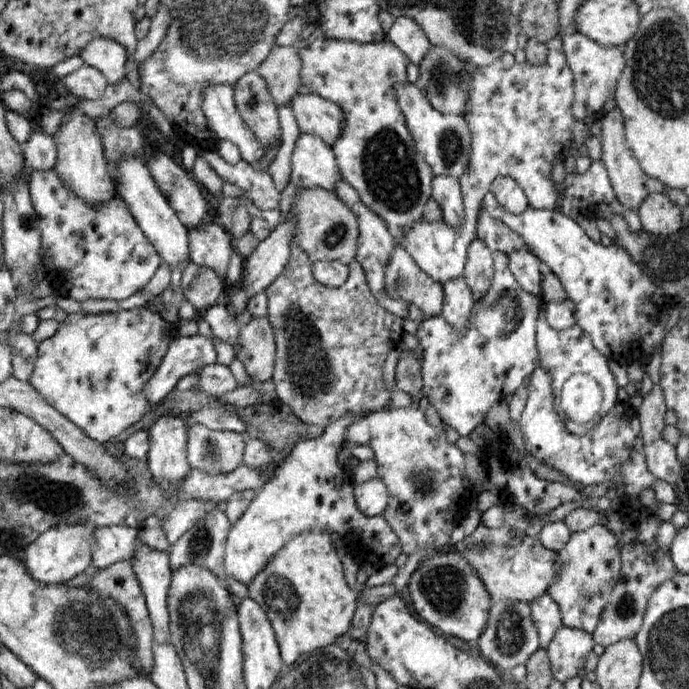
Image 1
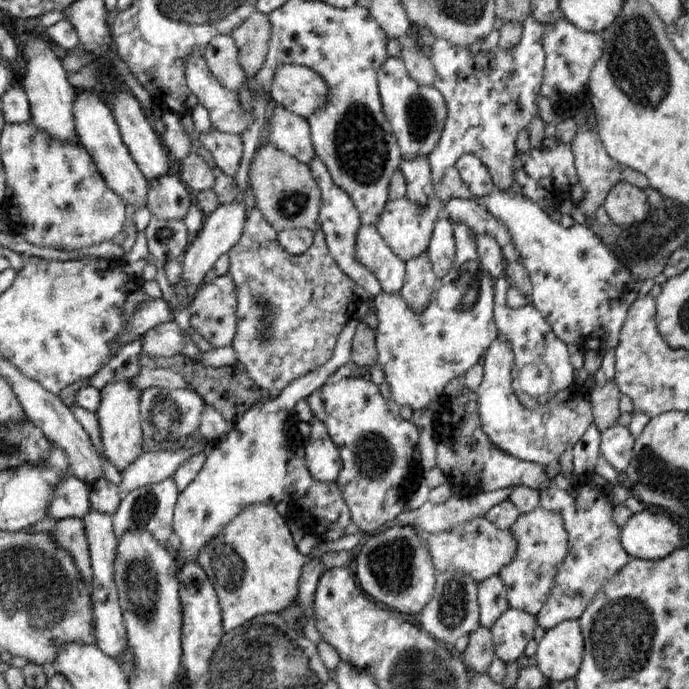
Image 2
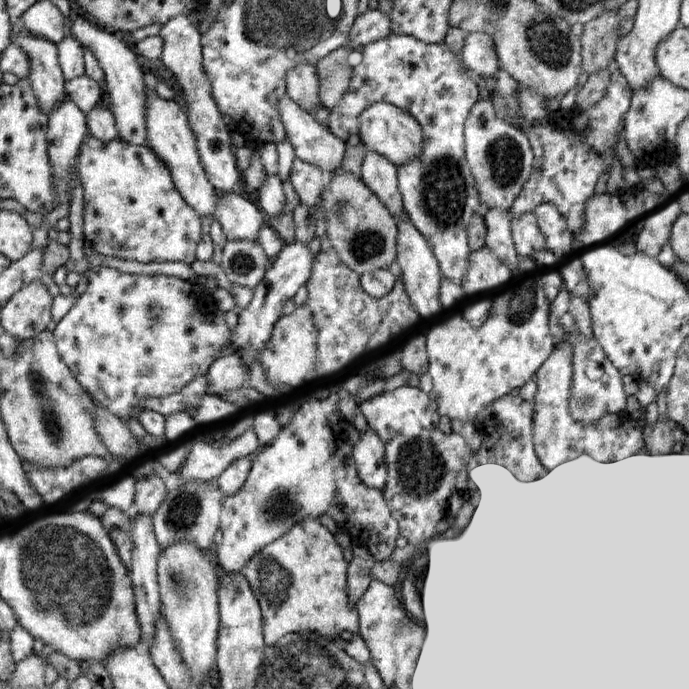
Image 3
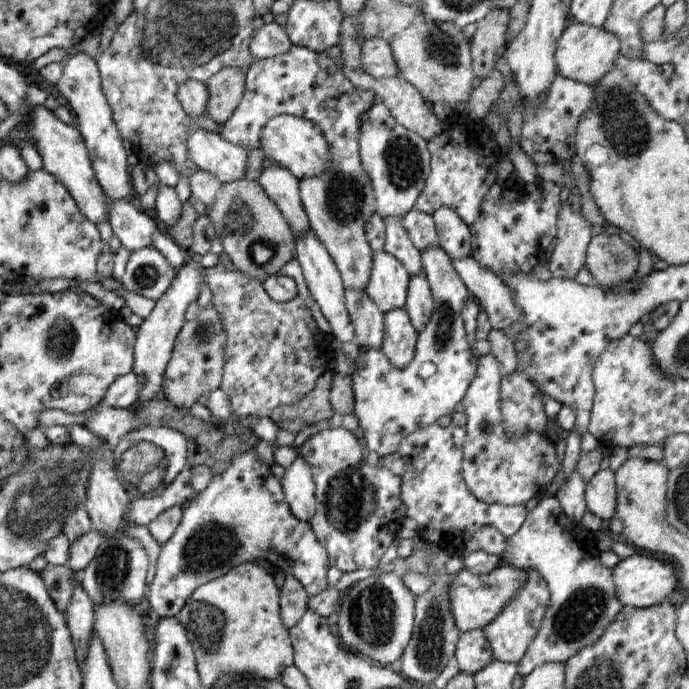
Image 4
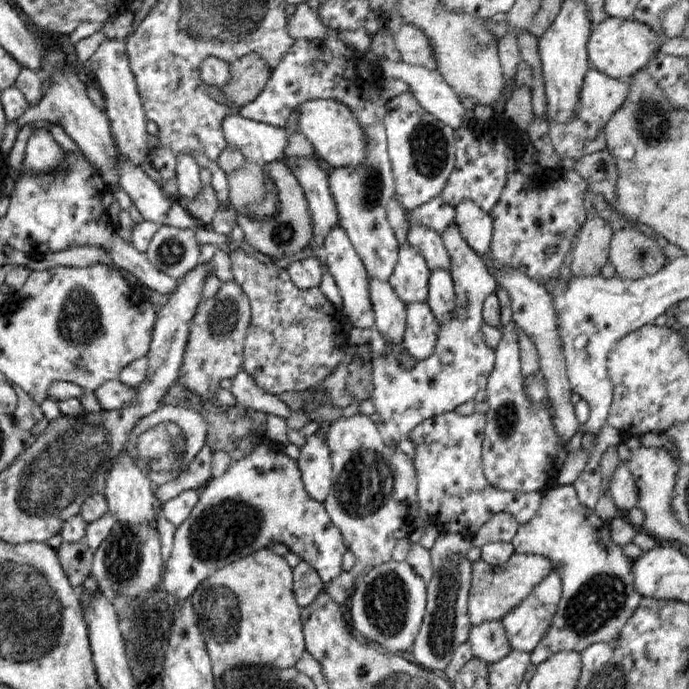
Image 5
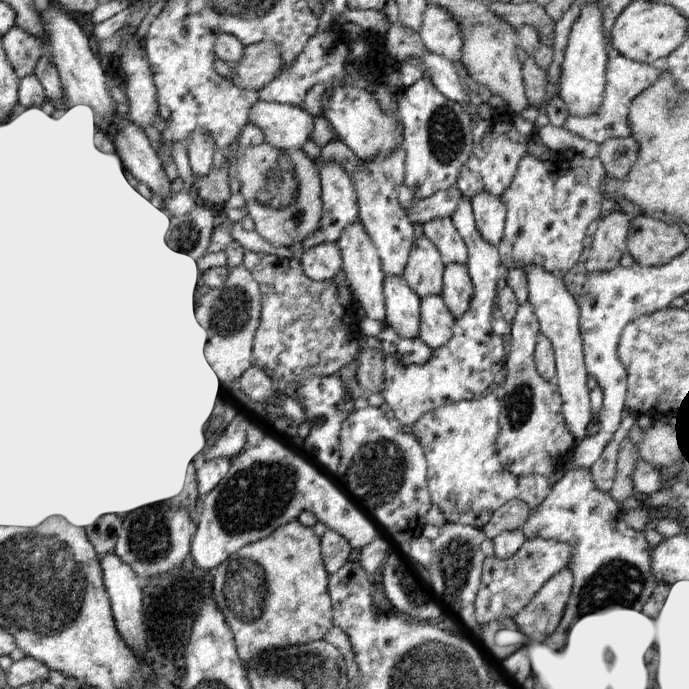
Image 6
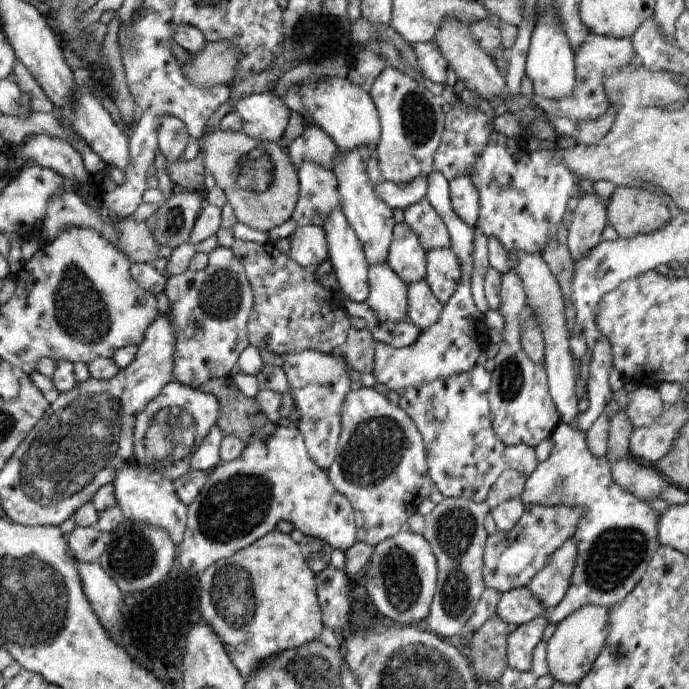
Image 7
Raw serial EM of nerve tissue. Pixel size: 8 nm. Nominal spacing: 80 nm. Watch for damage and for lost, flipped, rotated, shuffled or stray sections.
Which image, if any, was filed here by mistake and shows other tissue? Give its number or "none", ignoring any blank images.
none

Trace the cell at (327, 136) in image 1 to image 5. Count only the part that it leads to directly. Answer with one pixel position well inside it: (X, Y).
(330, 127)

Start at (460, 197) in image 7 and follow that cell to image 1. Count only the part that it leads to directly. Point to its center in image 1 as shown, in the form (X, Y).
(511, 196)

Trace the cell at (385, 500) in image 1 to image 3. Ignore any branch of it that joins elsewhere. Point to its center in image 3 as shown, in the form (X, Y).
(369, 452)

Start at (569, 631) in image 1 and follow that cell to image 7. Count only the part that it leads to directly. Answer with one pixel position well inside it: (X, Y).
(523, 641)

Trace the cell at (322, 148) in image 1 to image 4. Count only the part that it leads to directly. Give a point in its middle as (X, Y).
(279, 185)

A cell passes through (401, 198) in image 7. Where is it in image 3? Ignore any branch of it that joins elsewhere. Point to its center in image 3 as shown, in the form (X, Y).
(527, 237)

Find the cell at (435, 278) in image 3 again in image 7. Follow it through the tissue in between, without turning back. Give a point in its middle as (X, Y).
(345, 251)

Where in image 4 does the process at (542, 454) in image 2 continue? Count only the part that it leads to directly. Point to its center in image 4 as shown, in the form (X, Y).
(505, 469)

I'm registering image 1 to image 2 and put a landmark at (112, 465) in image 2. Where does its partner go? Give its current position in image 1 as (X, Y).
(160, 509)

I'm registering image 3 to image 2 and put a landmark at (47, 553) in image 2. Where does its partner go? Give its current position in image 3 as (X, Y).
(89, 539)

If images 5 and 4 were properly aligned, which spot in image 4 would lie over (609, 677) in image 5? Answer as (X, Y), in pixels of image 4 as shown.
(597, 684)

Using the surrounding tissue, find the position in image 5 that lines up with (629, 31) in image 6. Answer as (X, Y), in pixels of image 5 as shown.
(606, 48)

